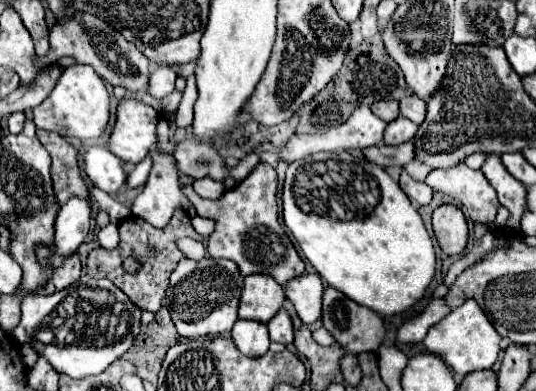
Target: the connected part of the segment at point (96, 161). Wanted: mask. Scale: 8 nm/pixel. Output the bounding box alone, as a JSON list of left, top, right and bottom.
[83,147,127,195]

